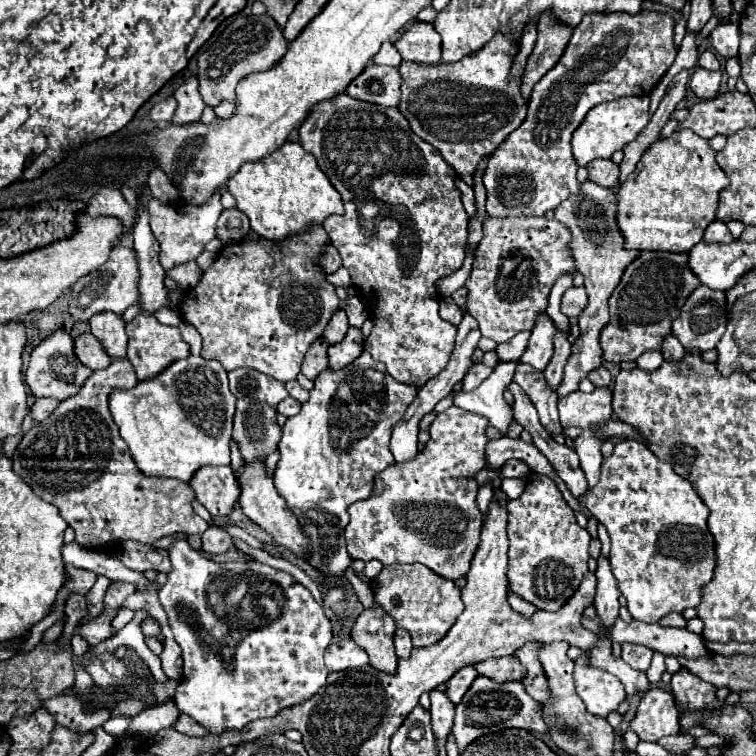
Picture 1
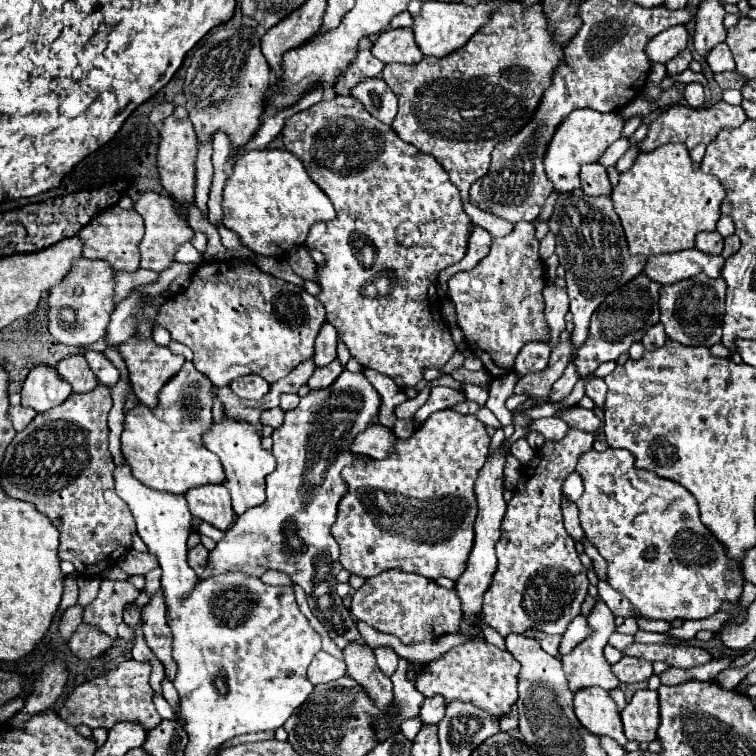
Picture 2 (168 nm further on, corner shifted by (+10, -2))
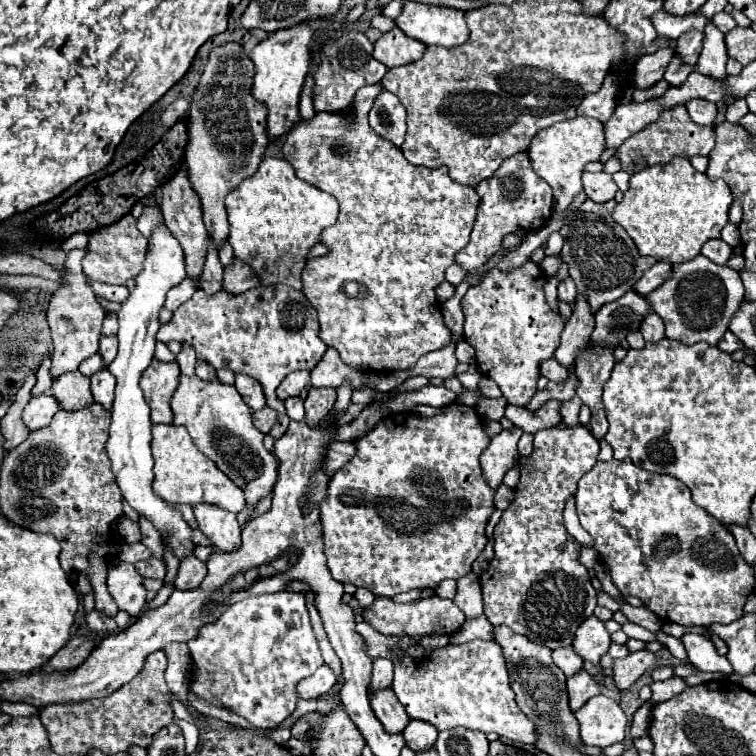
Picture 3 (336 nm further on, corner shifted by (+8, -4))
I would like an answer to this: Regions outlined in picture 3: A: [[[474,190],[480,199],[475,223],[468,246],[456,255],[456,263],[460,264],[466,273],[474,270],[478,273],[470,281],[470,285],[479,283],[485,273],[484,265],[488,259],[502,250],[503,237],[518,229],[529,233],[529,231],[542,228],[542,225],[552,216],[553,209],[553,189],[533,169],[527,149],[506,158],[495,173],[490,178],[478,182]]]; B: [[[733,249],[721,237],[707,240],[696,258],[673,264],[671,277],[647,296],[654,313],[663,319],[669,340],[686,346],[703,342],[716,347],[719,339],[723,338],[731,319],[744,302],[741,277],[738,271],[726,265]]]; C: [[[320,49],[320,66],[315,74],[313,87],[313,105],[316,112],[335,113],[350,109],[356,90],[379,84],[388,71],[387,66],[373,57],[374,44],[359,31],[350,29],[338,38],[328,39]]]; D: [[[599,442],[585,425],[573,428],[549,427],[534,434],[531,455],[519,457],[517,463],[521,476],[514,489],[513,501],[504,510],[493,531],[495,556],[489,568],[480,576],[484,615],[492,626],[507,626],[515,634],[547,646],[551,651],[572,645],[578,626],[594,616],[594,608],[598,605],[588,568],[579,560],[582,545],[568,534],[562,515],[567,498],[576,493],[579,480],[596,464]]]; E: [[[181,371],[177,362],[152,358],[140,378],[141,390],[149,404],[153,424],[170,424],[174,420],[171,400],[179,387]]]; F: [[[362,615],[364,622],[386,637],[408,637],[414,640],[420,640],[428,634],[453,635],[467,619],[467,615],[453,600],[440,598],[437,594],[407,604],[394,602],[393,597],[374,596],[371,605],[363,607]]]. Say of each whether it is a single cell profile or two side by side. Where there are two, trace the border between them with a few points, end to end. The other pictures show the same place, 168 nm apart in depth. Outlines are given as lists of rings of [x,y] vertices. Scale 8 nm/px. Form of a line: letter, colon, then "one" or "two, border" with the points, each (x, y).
A: one
B: two, border (700, 254), (716, 263), (725, 265)
C: one
D: one
E: one
F: one

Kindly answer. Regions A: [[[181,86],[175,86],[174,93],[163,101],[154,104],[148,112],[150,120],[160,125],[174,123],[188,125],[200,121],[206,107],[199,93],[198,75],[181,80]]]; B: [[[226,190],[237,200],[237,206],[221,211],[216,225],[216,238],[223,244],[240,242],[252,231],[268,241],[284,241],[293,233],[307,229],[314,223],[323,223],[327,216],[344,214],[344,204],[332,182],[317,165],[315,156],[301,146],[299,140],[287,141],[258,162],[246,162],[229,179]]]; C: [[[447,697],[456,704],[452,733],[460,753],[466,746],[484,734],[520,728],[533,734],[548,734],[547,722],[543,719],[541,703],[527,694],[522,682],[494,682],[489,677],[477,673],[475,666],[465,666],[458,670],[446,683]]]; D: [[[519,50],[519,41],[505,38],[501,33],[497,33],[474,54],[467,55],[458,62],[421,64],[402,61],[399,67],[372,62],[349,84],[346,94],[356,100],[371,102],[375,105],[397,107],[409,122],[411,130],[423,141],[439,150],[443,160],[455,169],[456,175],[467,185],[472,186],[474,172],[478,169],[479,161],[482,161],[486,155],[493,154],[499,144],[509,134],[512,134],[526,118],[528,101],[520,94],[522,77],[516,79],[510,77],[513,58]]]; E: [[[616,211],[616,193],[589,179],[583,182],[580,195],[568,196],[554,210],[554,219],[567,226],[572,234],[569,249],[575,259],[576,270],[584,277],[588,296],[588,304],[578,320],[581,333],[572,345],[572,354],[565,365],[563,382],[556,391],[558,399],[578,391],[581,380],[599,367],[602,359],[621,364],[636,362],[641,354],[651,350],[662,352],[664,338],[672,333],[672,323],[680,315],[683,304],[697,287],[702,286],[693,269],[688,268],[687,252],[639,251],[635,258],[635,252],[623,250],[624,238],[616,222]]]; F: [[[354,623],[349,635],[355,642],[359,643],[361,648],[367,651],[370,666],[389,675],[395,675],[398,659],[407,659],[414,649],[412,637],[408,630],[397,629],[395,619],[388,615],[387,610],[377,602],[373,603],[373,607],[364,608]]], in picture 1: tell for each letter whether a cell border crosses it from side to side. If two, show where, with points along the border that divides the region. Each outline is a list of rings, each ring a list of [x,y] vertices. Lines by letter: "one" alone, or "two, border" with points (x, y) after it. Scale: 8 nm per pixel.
A: two, border (173, 95), (177, 104), (169, 120), (170, 122)
B: two, border (235, 208), (240, 209), (247, 216), (252, 230)
C: two, border (480, 675), (468, 686), (458, 704)
D: two, border (398, 67), (401, 82), (397, 106)
E: two, border (634, 257), (622, 271), (607, 300), (609, 319), (600, 330), (598, 336), (602, 358)
F: two, border (396, 628), (393, 636), (393, 645), (394, 652), (398, 658)

